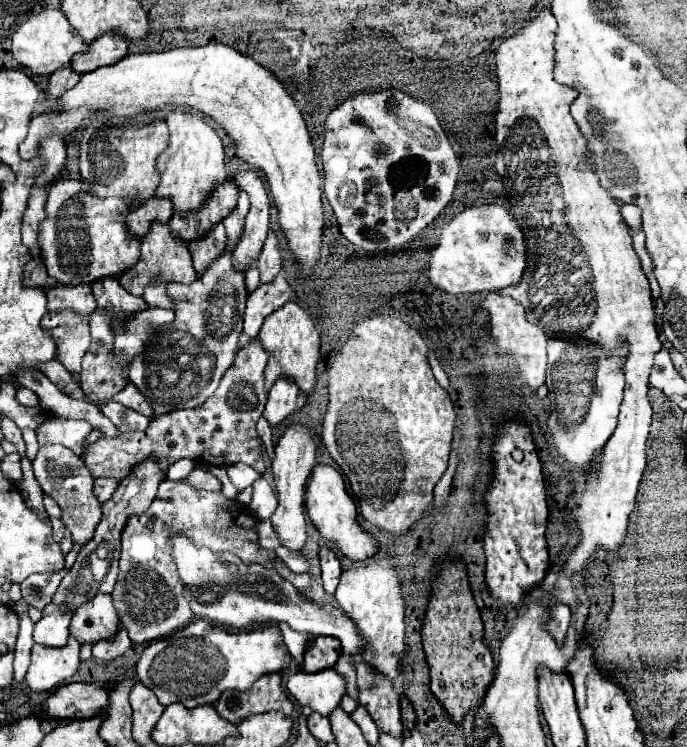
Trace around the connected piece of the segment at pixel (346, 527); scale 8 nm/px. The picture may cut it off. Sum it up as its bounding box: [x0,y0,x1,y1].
[305,464,377,560]

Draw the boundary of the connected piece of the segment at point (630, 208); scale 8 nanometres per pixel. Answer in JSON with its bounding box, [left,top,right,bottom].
[619,204,641,226]

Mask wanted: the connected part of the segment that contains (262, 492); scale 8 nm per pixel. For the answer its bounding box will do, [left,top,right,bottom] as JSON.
[249,478,277,520]

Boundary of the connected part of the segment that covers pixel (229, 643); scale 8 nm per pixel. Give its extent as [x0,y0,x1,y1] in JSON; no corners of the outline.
[137,620,289,708]

